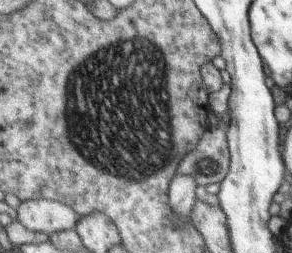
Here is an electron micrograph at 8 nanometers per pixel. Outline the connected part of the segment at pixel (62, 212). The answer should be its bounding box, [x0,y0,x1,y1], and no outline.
[16,200,81,235]

